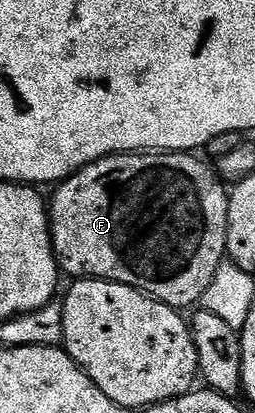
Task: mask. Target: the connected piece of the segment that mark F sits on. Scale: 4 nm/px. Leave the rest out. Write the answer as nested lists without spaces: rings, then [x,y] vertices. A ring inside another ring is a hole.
[[[136,151],[133,153],[113,153],[102,157],[100,161],[89,163],[84,169],[74,173],[62,182],[49,197],[49,220],[51,223],[51,246],[55,248],[55,260],[60,270],[71,279],[94,279],[96,281],[116,281],[143,293],[157,298],[170,309],[187,311],[190,305],[204,300],[209,291],[209,283],[213,283],[213,275],[225,263],[227,256],[227,232],[229,231],[229,189],[220,181],[219,174],[206,160],[198,161],[198,156],[187,151]]]

